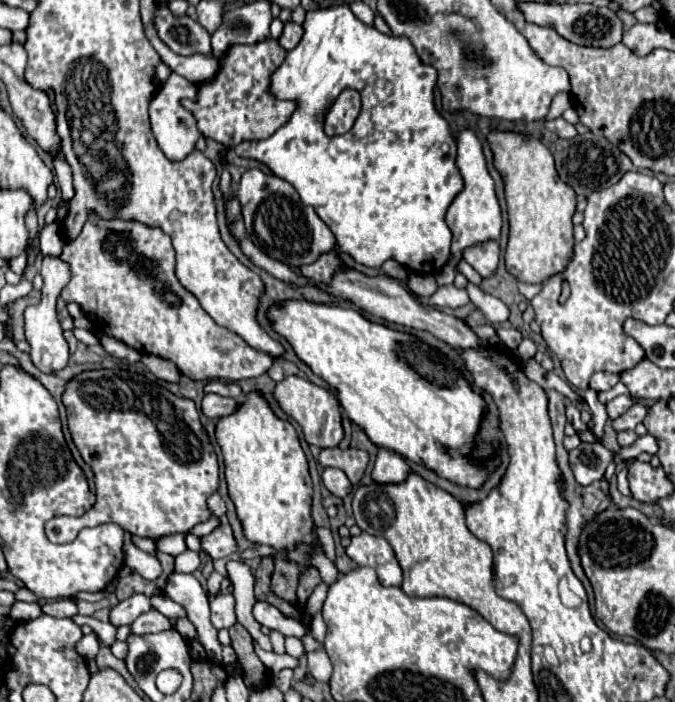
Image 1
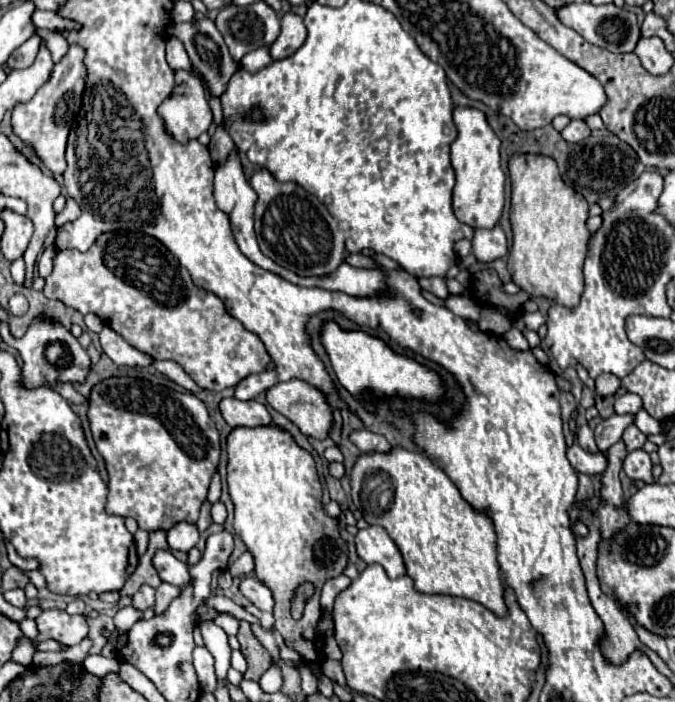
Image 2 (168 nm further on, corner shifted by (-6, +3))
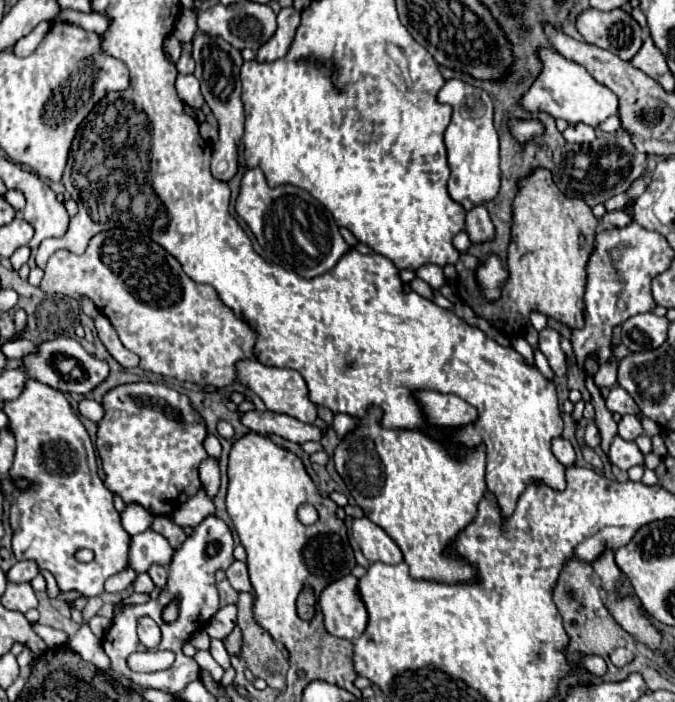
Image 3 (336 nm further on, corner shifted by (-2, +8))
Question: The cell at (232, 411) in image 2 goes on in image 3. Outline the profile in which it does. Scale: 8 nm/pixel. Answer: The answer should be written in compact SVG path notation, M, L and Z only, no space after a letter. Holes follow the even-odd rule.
M248 410L240 414L240 422L258 434L278 434L290 442L308 442L308 440L320 440L322 432L320 428L312 424L304 424L300 420L294 420L292 416L286 416L282 412L270 412L270 410Z

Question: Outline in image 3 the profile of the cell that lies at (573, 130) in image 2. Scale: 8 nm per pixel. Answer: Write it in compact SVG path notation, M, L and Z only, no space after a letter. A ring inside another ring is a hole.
M568 124L568 128L562 134L564 134L566 142L576 142L576 144L592 142L596 138L594 128L590 128L588 124Z

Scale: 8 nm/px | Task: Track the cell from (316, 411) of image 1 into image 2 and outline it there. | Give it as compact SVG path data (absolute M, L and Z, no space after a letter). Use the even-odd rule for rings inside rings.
M302 379L272 385L266 391L266 401L278 413L288 417L298 429L316 439L326 439L332 427L332 409L326 397Z

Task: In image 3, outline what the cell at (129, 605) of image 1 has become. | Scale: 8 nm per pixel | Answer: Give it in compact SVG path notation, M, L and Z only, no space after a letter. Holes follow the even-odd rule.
M138 574L136 582L134 582L134 592L144 592L144 594L150 594L154 590L154 582L150 580L148 574Z

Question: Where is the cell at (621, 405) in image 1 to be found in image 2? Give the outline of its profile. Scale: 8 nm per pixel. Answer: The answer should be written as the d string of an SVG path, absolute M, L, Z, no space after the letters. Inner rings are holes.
M624 393L624 395L616 397L614 411L616 411L618 415L626 415L626 413L634 415L634 413L638 413L640 409L642 409L642 399L640 399L638 395L634 395L634 393Z

